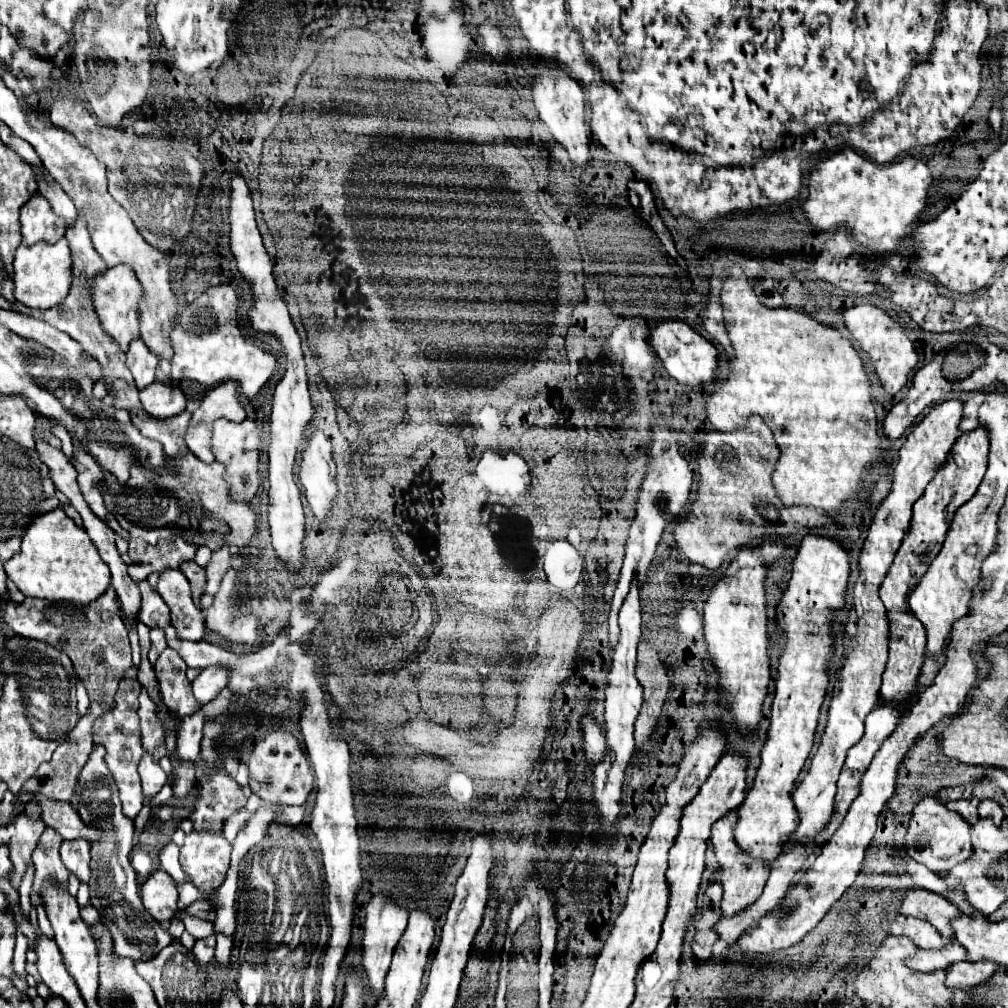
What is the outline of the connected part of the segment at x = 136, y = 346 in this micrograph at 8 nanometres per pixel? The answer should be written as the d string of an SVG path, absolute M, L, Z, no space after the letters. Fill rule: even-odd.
M134 340L126 352L126 364L134 376L138 388L146 388L156 380L154 368L158 366L156 356L146 348L142 340Z

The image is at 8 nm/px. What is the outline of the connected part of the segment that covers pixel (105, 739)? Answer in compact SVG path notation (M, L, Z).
M136 668L126 670L118 694L116 694L116 706L100 716L92 726L94 742L106 746L106 764L116 780L120 800L124 806L124 814L130 818L135 816L135 811L142 810L142 785L138 776L138 762L142 758L142 742L140 742L140 724L138 724L138 694L140 694L140 682L136 680Z

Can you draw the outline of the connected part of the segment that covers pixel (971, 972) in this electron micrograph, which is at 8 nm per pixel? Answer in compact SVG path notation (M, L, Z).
M956 962L948 968L946 986L950 990L958 988L970 992L972 988L988 982L998 972L1002 972L1002 966L996 962Z

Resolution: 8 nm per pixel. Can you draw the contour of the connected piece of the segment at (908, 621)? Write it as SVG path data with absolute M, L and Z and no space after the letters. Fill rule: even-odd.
M978 426L974 430L962 432L952 446L948 460L938 466L934 472L934 478L926 486L922 498L914 504L914 514L912 514L912 524L910 524L910 534L902 540L902 546L880 586L880 600L886 606L886 618L890 626L890 636L888 636L888 662L882 674L882 686L880 686L880 700L882 702L898 702L898 706L908 706L914 690L918 688L918 678L922 674L922 662L926 654L926 632L922 622L910 614L910 606L906 602L910 590L918 586L926 570L930 568L930 562L936 558L936 554L942 548L942 542L946 538L946 532L950 528L950 522L954 518L954 512L968 502L976 490L978 484L986 472L986 462L988 462L988 434L986 426Z

